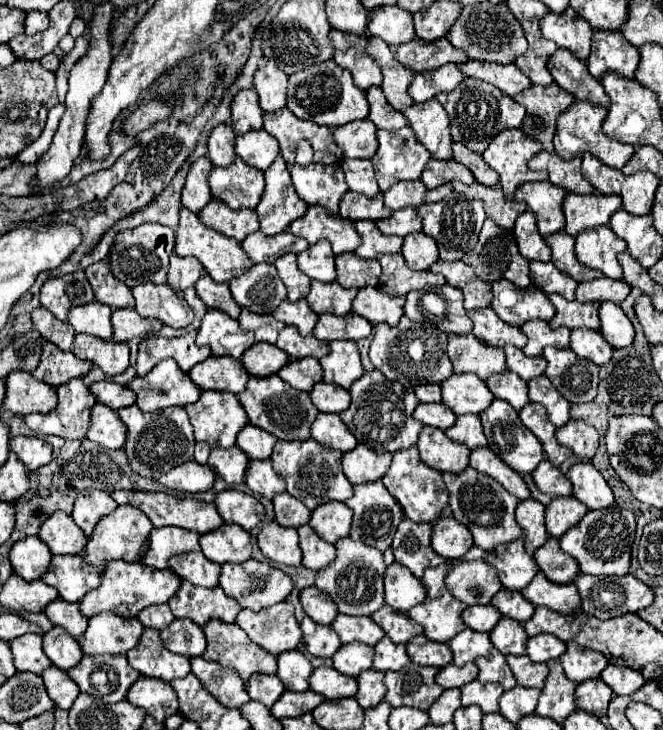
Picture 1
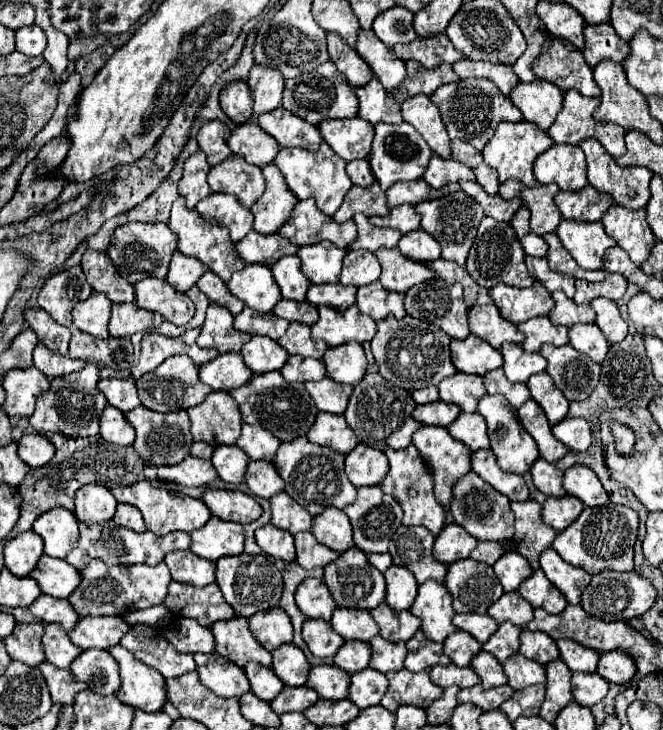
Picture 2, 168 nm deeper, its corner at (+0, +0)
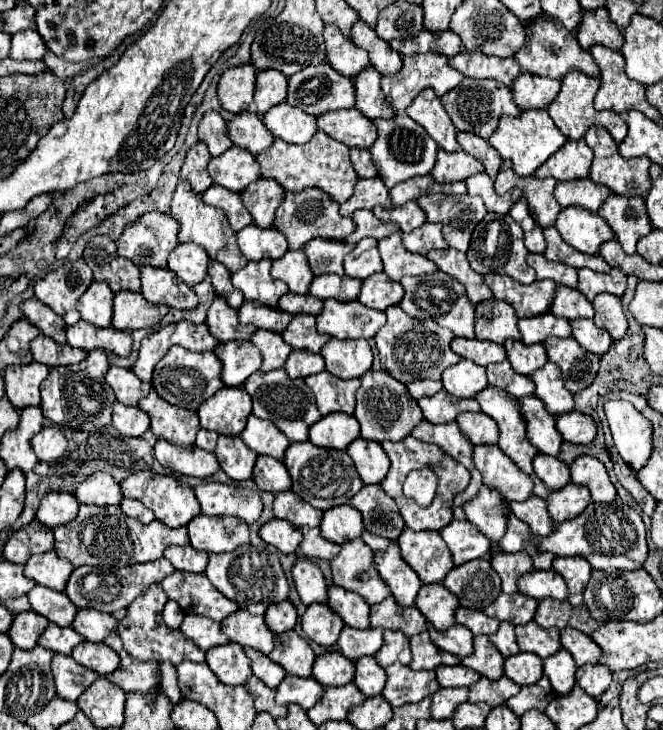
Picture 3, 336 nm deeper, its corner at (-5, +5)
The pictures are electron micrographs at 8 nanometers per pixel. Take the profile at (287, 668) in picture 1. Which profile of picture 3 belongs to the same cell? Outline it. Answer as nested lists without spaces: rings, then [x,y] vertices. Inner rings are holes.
[[[288,630],[286,634],[278,634],[274,638],[274,650],[268,658],[280,664],[288,674],[308,678],[316,656],[304,638],[300,638],[294,630]]]

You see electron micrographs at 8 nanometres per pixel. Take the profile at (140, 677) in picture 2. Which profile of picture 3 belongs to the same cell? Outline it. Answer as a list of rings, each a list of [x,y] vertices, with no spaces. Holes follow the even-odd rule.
[[[116,632],[108,634],[108,638],[104,638],[104,644],[110,646],[120,656],[120,666],[112,674],[106,676],[110,682],[120,686],[124,692],[134,692],[134,690],[150,692],[150,690],[158,688],[158,684],[160,684],[158,662],[140,662],[138,658],[132,658],[124,650],[120,636]]]

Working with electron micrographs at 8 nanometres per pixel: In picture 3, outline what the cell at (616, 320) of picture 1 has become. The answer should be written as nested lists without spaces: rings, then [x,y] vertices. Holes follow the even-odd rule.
[[[600,294],[592,300],[592,304],[596,310],[594,324],[598,328],[604,328],[614,340],[620,340],[628,330],[628,320],[624,316],[620,298],[612,294]]]

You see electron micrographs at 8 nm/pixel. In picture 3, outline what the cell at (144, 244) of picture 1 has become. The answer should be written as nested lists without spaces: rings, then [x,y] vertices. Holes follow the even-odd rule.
[[[148,212],[128,224],[116,242],[118,254],[136,266],[166,268],[170,252],[178,246],[178,222],[164,212]]]

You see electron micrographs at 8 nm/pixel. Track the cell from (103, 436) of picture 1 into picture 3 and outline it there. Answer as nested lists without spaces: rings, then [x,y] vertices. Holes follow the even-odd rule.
[[[114,402],[112,426],[124,436],[142,436],[150,428],[150,420],[144,410]]]

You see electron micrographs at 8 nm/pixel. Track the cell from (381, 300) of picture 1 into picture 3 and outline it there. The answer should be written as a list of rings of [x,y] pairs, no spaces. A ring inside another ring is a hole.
[[[380,272],[364,280],[358,300],[372,310],[386,310],[388,306],[398,304],[402,296],[404,296],[404,290],[400,282],[394,282],[384,272]]]

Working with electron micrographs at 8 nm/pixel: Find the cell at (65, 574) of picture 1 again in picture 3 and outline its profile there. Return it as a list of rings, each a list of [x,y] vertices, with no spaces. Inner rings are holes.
[[[54,550],[32,556],[24,566],[24,574],[28,578],[32,578],[36,584],[48,586],[48,588],[58,590],[58,592],[64,590],[72,570],[74,570],[72,564],[68,560],[58,558]]]

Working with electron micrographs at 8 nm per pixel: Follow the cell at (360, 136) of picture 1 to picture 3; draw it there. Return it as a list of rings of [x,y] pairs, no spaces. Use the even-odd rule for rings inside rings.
[[[332,110],[316,116],[318,130],[326,132],[334,140],[348,148],[370,148],[376,140],[376,126],[360,110]]]

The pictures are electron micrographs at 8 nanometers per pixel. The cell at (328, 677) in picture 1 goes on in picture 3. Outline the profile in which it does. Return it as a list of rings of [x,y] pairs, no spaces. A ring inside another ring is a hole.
[[[324,652],[316,658],[312,676],[322,686],[342,686],[354,680],[354,662],[340,652]]]

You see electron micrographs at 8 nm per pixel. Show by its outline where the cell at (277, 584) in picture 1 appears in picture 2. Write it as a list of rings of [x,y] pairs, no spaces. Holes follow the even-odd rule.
[[[235,555],[223,557],[217,563],[217,585],[225,597],[225,601],[235,609],[239,617],[251,617],[257,611],[267,611],[275,607],[283,593],[283,579],[279,569],[267,555]]]

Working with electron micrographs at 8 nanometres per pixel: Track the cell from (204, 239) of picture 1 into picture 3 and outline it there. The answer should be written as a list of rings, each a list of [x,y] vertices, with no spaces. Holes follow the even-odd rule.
[[[180,180],[176,190],[174,190],[174,198],[172,198],[172,204],[170,204],[170,214],[180,224],[180,230],[178,230],[178,240],[180,242],[196,242],[198,246],[202,246],[208,252],[208,256],[212,260],[224,264],[230,272],[236,272],[236,270],[244,268],[244,264],[248,264],[248,260],[244,258],[244,254],[240,252],[240,248],[236,244],[236,232],[230,228],[226,214],[218,208],[212,208],[212,206],[204,204],[202,196],[192,192],[192,188],[188,186],[186,180]]]

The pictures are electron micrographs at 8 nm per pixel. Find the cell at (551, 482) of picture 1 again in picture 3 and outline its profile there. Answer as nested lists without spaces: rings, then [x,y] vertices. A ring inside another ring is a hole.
[[[536,454],[534,456],[534,472],[536,476],[552,490],[564,488],[570,484],[570,468],[562,460],[546,454]]]

